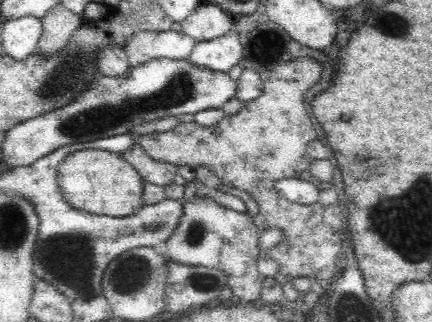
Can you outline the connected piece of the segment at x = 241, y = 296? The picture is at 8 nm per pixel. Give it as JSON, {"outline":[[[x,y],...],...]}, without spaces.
{"outline":[[[213,199],[183,201],[183,217],[179,227],[166,241],[166,258],[186,266],[219,267],[228,285],[241,303],[260,303],[263,277],[257,271],[260,229],[247,213],[236,213],[220,207]]]}

